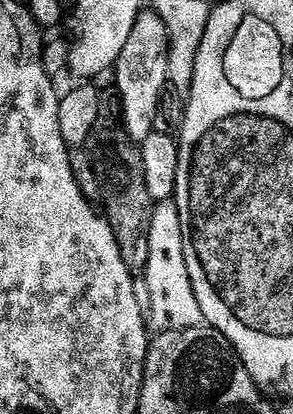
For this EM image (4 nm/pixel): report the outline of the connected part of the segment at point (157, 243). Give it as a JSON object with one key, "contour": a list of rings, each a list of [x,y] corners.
{"contour":[[[174,201],[161,202],[154,207],[153,241],[149,244],[145,285],[147,285],[145,302],[149,307],[149,326],[152,331],[188,330],[204,325],[201,304],[197,304],[197,296],[193,292],[193,280],[189,280],[189,268],[185,268],[181,216]]]}

